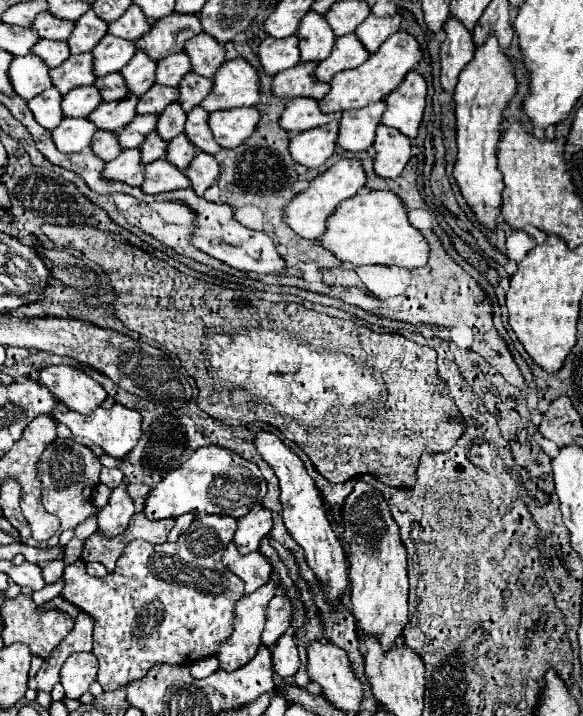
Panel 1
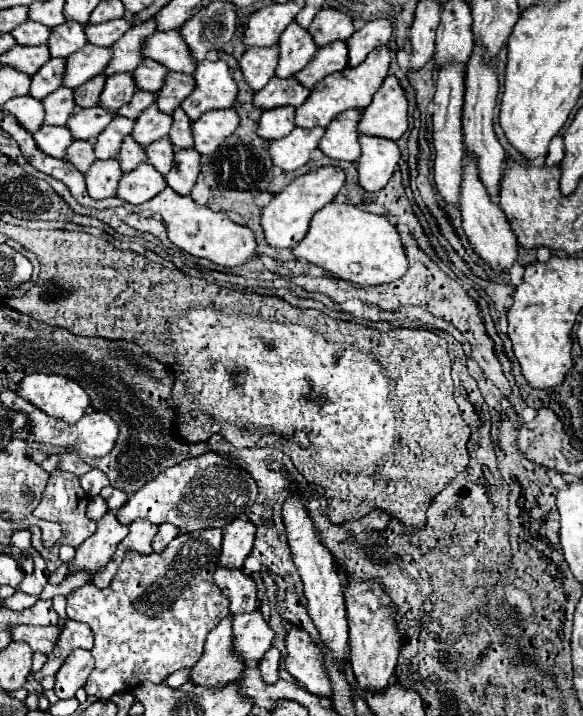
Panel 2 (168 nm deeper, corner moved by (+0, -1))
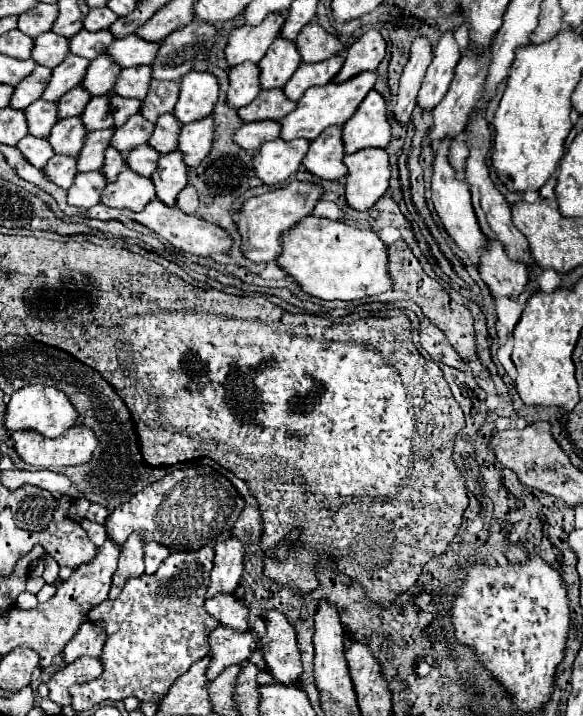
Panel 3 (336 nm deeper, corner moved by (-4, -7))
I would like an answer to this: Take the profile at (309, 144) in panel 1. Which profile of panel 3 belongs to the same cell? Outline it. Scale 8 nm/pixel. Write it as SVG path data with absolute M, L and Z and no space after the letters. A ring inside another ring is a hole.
M275 139L263 143L259 151L253 155L255 175L265 185L283 183L301 167L307 147L309 147L307 139L295 139L291 143L283 143L281 139Z

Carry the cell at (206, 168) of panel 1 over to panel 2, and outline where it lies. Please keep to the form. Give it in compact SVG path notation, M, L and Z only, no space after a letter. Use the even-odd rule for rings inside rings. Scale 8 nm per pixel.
M195 149L177 151L175 155L175 167L171 173L165 175L167 185L175 189L179 195L189 195L193 185L197 183L197 177L201 173L201 155Z

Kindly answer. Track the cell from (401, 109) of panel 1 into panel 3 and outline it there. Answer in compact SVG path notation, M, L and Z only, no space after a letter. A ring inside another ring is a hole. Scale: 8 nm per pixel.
M371 89L355 115L343 125L341 139L345 153L355 153L367 147L385 147L391 137L391 127L387 123L385 99Z

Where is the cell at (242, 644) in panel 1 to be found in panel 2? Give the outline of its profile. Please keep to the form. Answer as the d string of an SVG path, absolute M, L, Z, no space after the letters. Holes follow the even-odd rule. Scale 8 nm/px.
M229 613L207 637L207 645L203 651L203 657L197 661L197 665L191 671L191 681L197 685L211 685L211 687L219 687L219 685L227 685L227 681L235 681L241 677L245 669L245 659L235 651L233 647L233 615Z

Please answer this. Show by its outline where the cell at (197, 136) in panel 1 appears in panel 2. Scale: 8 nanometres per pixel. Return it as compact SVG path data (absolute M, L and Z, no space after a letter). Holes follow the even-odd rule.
M181 107L173 113L173 127L171 127L169 139L177 149L193 149L195 147L193 135L191 135L191 121Z

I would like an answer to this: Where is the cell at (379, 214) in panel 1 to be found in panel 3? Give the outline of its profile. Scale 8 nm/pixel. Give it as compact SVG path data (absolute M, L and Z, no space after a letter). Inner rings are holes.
M309 215L283 231L281 245L283 251L277 257L277 265L311 297L323 301L355 301L379 295L391 287L391 277L387 275L387 247L371 229L357 229L343 221Z

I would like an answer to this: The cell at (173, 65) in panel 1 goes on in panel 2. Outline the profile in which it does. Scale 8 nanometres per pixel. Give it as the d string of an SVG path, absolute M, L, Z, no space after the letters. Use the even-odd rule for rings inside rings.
M145 59L145 63L133 71L133 77L135 77L135 83L139 89L147 89L147 91L157 93L165 83L167 73L169 73L169 69L165 65L157 63L153 59Z

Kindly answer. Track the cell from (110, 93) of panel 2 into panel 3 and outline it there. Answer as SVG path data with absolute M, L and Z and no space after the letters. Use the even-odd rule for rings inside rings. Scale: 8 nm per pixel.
M103 95L103 97L91 97L91 101L83 109L83 113L79 115L85 131L97 131L97 129L109 129L109 127L113 127L111 113L107 113L107 99L109 99L107 95Z

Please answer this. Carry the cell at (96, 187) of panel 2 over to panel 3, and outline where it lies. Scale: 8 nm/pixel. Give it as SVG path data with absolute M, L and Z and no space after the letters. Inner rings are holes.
M89 171L89 173L77 173L73 185L67 189L67 203L75 207L93 207L99 203L99 191L107 181L103 179L101 171Z

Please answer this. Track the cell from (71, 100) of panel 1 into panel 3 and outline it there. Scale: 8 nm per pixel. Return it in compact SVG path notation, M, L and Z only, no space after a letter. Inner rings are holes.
M39 99L37 103L31 103L31 107L25 109L25 119L29 127L29 135L35 137L47 137L47 131L57 123L55 119L55 103L47 103Z

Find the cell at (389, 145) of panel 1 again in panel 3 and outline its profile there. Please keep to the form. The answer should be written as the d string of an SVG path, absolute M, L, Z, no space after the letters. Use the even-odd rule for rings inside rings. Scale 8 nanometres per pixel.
M363 149L345 155L343 163L349 169L345 183L347 205L355 211L371 209L389 187L389 155L385 149Z

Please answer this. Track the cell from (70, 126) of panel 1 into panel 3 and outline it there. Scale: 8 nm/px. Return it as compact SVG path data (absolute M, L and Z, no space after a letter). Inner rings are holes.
M33 135L23 137L23 139L17 143L17 149L19 149L19 153L21 153L31 165L35 165L37 169L41 169L43 163L47 163L47 159L55 155L55 153L51 151L51 145L47 145L47 139L35 139Z

